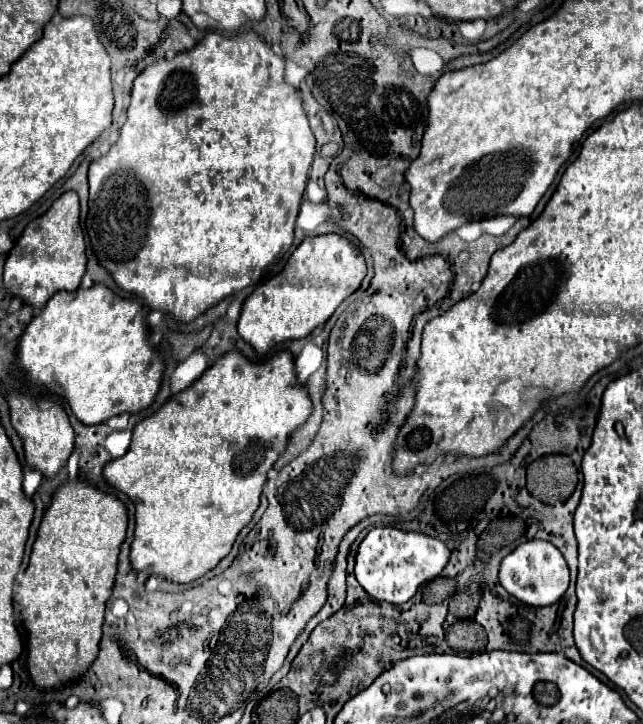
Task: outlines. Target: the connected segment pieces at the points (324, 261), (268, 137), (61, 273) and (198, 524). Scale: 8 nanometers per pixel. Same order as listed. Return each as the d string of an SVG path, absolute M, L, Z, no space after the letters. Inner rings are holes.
M338 234L304 238L304 242L292 252L284 270L260 284L242 304L236 324L240 338L258 354L270 352L276 344L306 338L360 288L360 282L366 276L366 264L364 258L358 260L358 254L358 246Z
M208 32L192 50L176 54L172 60L156 60L136 80L132 90L132 102L128 106L128 118L120 130L116 144L102 158L94 160L88 170L90 184L90 210L86 216L86 234L98 264L106 268L118 288L136 294L150 310L170 314L178 322L192 322L204 314L210 306L218 304L226 296L256 284L268 270L268 266L288 252L294 240L294 222L300 210L300 200L306 188L308 170L314 160L316 140L310 130L302 100L296 96L296 88L284 82L286 60L272 54L270 44L258 34L246 32L234 38L226 38L218 32Z
M76 192L62 194L50 210L32 220L14 248L8 252L4 264L4 288L12 296L22 298L32 308L40 310L48 298L60 290L72 292L80 286L86 270L84 236L80 230L80 204Z
M282 350L282 352L274 354L264 364L252 364L240 352L228 352L228 354L220 356L212 366L208 366L206 372L192 386L188 386L180 394L172 396L158 412L154 412L152 416L138 422L136 428L134 428L132 444L130 444L128 452L124 456L116 458L116 460L110 460L104 466L104 472L102 472L106 482L112 484L116 490L124 492L134 502L134 508L136 508L136 528L134 528L134 540L132 540L132 546L130 546L132 570L134 572L146 570L150 576L162 576L168 582L186 584L186 582L198 580L200 576L204 576L206 572L216 568L216 564L232 550L232 544L234 544L238 532L252 520L254 512L258 510L262 486L266 482L266 472L274 466L278 454L284 450L288 436L308 420L310 412L312 412L312 402L308 398L308 392L306 392L304 384L298 384L298 380L296 380L294 358L292 358L292 354L288 350Z

